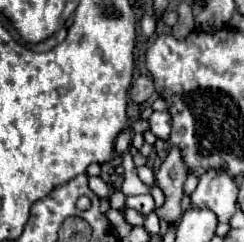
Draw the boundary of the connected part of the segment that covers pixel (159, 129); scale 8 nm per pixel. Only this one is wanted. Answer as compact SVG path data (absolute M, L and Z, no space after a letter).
M154 111L154 113L150 115L148 123L150 123L150 131L152 131L158 139L168 141L168 137L170 137L170 125L172 125L172 117L170 117L168 111L162 111L162 113L160 113L160 111Z

